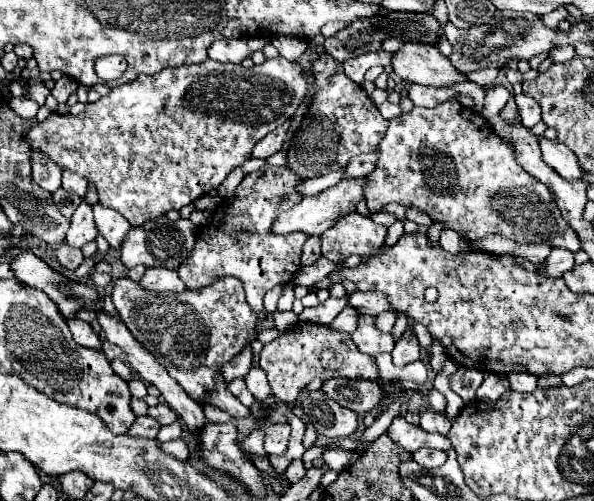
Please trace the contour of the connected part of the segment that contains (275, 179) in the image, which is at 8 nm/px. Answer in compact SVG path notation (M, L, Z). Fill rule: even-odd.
M262 166L260 170L244 176L236 188L236 198L220 204L212 212L210 222L198 230L190 258L178 268L178 276L186 288L200 290L218 278L234 276L242 282L250 308L254 312L264 310L264 294L276 284L294 280L300 268L300 254L308 236L302 232L274 236L270 232L270 224L276 220L278 212L286 212L300 202L300 196L294 190L300 182L302 178L296 176L288 166Z

